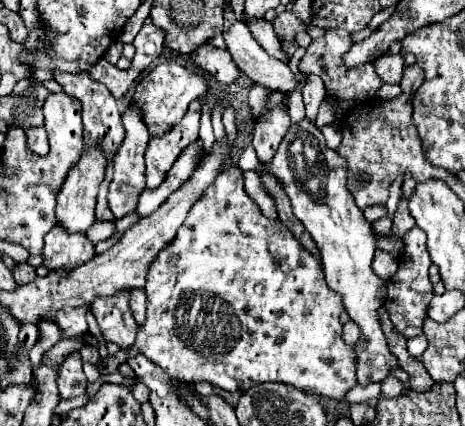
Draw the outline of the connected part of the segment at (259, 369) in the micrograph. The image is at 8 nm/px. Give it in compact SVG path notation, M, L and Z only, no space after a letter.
M238 166L232 168L224 168L218 172L216 180L208 186L208 190L196 200L196 204L192 206L192 210L188 212L188 218L184 220L184 226L180 226L176 238L160 252L160 258L156 258L156 262L152 262L152 270L148 270L148 278L146 278L146 286L144 292L148 296L148 312L146 312L146 328L142 326L136 334L136 342L130 346L130 350L118 350L114 356L102 358L98 370L100 374L110 374L114 372L120 364L128 362L130 358L144 354L148 360L152 360L154 364L158 364L172 380L180 380L180 382L198 382L198 380L208 380L210 384L224 388L228 392L246 392L252 384L256 382L282 382L282 384L292 384L300 390L306 390L310 394L318 394L318 396L326 396L326 398L334 398L334 400L342 400L346 396L346 392L350 388L356 386L356 354L350 346L344 344L342 340L342 324L340 324L340 314L342 314L342 306L340 306L340 296L334 290L328 290L328 284L324 280L324 272L320 266L320 258L316 258L314 254L310 254L294 236L292 232L280 222L280 220L268 220L262 216L262 212L258 210L258 206L250 200L250 196L244 192L244 182L242 182L242 172Z

